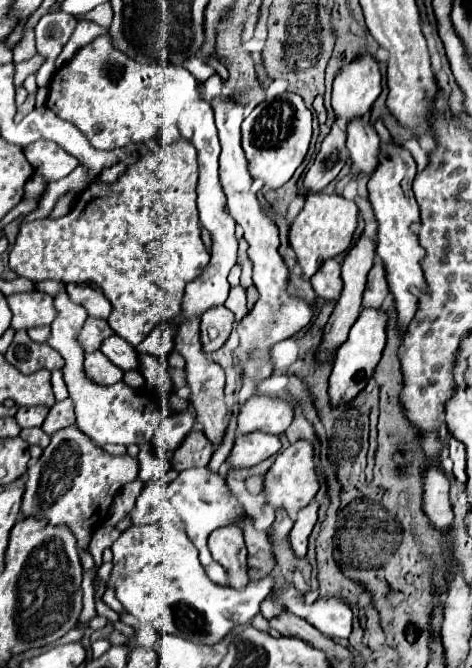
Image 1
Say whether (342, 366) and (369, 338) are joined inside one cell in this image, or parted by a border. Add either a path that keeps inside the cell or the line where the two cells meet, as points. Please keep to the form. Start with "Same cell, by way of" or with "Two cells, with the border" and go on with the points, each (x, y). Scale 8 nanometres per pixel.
Same cell, by way of (351, 354)

